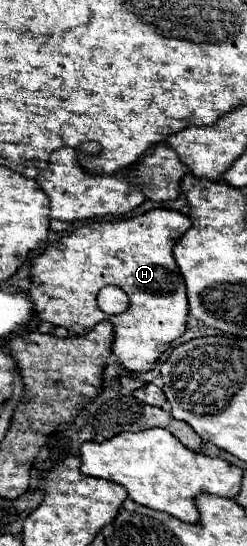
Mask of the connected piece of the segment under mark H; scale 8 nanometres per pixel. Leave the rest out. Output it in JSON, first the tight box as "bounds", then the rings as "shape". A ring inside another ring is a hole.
{"bounds":[28,207,190,371],"shape":[[[158,207],[130,219],[92,221],[78,227],[70,235],[62,235],[58,247],[50,245],[48,253],[42,253],[32,261],[28,297],[34,303],[34,315],[40,321],[66,327],[76,335],[84,335],[100,321],[110,321],[114,323],[112,353],[118,359],[118,363],[130,371],[154,369],[158,357],[170,347],[172,341],[176,341],[186,331],[186,315],[188,315],[186,287],[184,287],[184,279],[178,275],[178,265],[172,257],[172,247],[188,227],[190,227],[190,219],[186,215],[174,209]],[[106,285],[116,285],[128,295],[130,303],[124,313],[108,315],[100,311],[100,307],[96,305],[96,295]]]}

